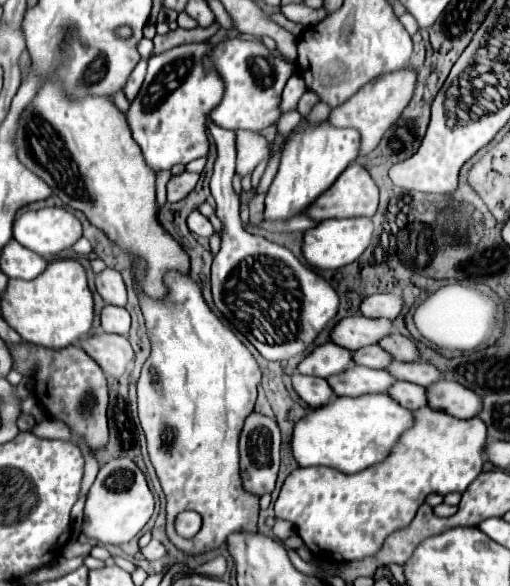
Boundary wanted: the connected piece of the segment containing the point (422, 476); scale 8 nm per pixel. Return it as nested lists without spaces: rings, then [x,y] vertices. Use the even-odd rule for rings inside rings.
[[[418,408],[416,428],[404,432],[396,452],[384,464],[358,474],[342,474],[320,466],[296,468],[282,484],[274,510],[278,518],[296,526],[312,554],[316,546],[328,562],[362,560],[376,554],[388,534],[412,522],[428,494],[462,494],[482,472],[486,444],[488,428],[480,418],[460,420],[440,410]]]

